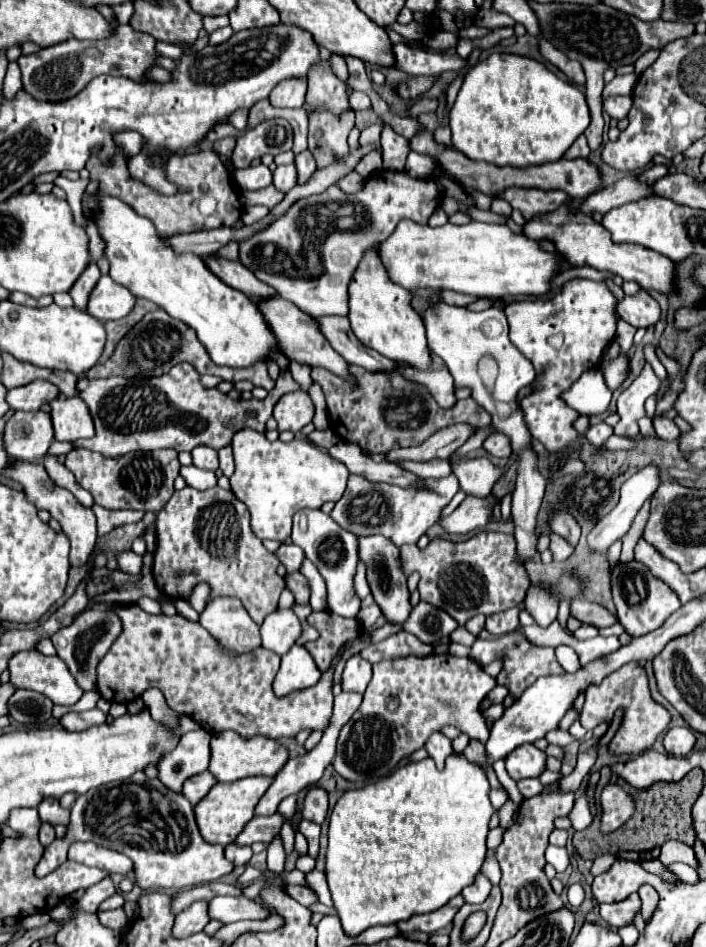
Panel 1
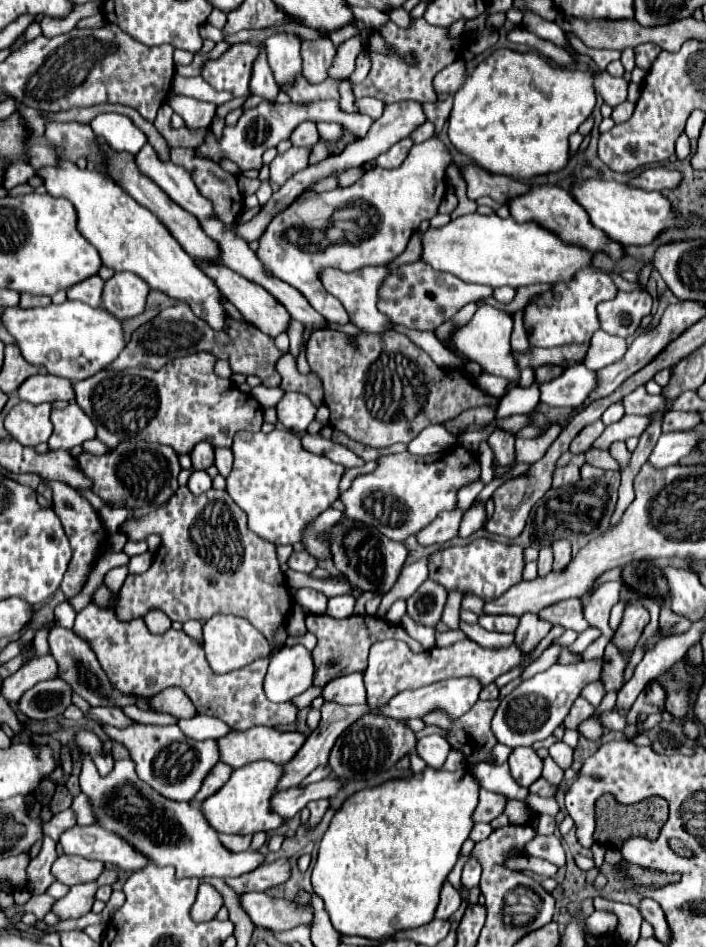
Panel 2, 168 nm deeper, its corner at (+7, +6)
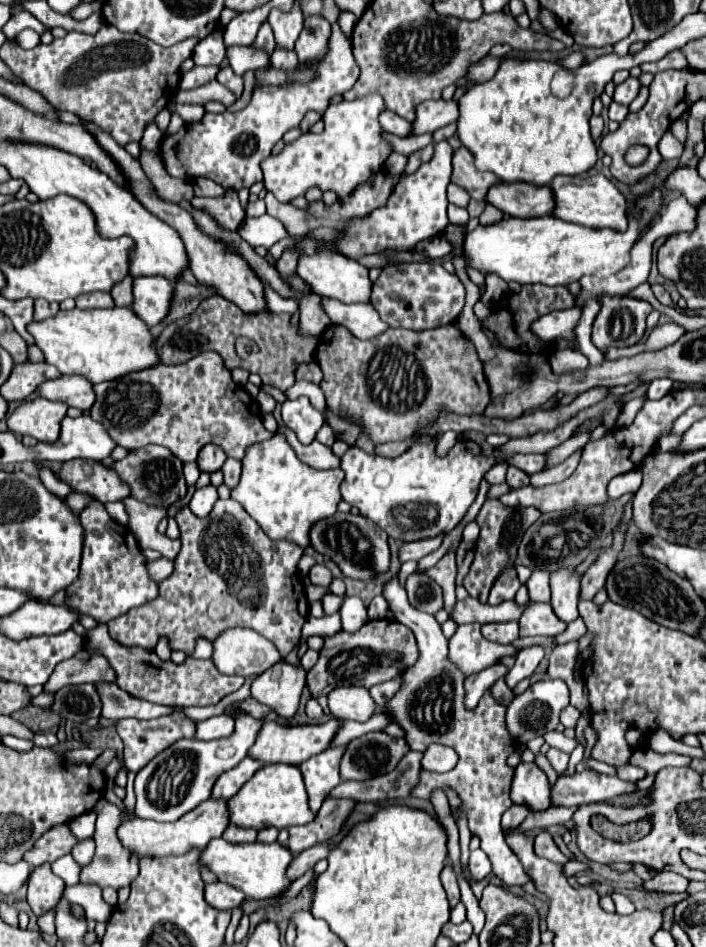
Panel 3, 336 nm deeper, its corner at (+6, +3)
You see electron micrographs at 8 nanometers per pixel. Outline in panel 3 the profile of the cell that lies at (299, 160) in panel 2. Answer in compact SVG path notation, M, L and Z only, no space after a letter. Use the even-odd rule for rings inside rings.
M378 95L330 105L324 113L326 127L320 135L300 135L294 143L286 145L280 155L270 155L262 163L266 189L282 203L304 195L312 185L318 185L322 191L334 189L338 197L350 195L362 181L370 181L372 175L384 167L384 161L392 151L390 145L380 139L382 129L378 125L378 113L382 109L384 101Z

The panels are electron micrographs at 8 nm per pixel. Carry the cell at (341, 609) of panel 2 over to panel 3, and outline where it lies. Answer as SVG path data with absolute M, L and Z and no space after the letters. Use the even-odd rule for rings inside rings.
M346 597L340 607L340 621L344 631L358 631L366 621L366 607L358 597Z

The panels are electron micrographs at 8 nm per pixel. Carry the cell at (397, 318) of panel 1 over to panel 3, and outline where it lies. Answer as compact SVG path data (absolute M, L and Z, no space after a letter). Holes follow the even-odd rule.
M316 253L316 255L302 255L298 261L298 275L316 289L318 295L334 297L342 303L368 303L372 281L368 277L368 267L360 265L358 261L350 261L342 255L334 253Z

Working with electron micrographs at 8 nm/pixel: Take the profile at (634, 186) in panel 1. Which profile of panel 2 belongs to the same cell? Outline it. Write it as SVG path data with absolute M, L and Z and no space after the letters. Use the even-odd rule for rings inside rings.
M647 168L641 172L641 176L633 178L631 186L643 188L643 190L673 190L683 182L683 174L677 170L667 170L667 168Z

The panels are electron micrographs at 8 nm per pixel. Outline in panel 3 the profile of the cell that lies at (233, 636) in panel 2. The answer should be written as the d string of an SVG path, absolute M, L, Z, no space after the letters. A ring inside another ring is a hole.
M248 627L224 629L214 641L212 661L224 675L260 675L280 661L278 649L260 633Z

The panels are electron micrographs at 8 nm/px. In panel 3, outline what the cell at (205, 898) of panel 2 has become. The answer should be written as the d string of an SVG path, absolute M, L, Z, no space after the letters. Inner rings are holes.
M216 881L216 883L206 885L204 897L210 907L214 907L218 911L232 911L244 899L244 893L226 885L226 883Z

